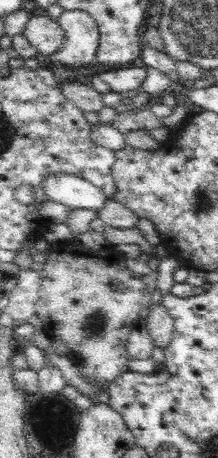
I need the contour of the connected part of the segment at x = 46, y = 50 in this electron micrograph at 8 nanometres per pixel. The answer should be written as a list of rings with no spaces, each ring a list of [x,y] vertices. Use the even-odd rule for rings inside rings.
[[[32,16],[22,35],[37,52],[50,55],[61,48],[65,38],[61,25],[49,16]]]

